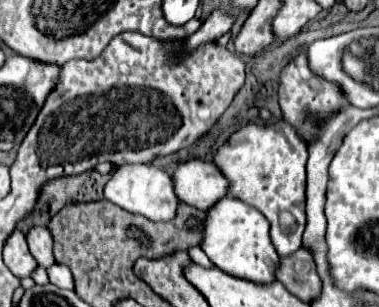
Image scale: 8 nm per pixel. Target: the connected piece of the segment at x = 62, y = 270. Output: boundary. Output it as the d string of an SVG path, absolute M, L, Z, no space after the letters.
M52 264L48 270L48 278L50 284L56 284L58 288L66 288L66 290L74 290L74 278L68 266L64 264Z

